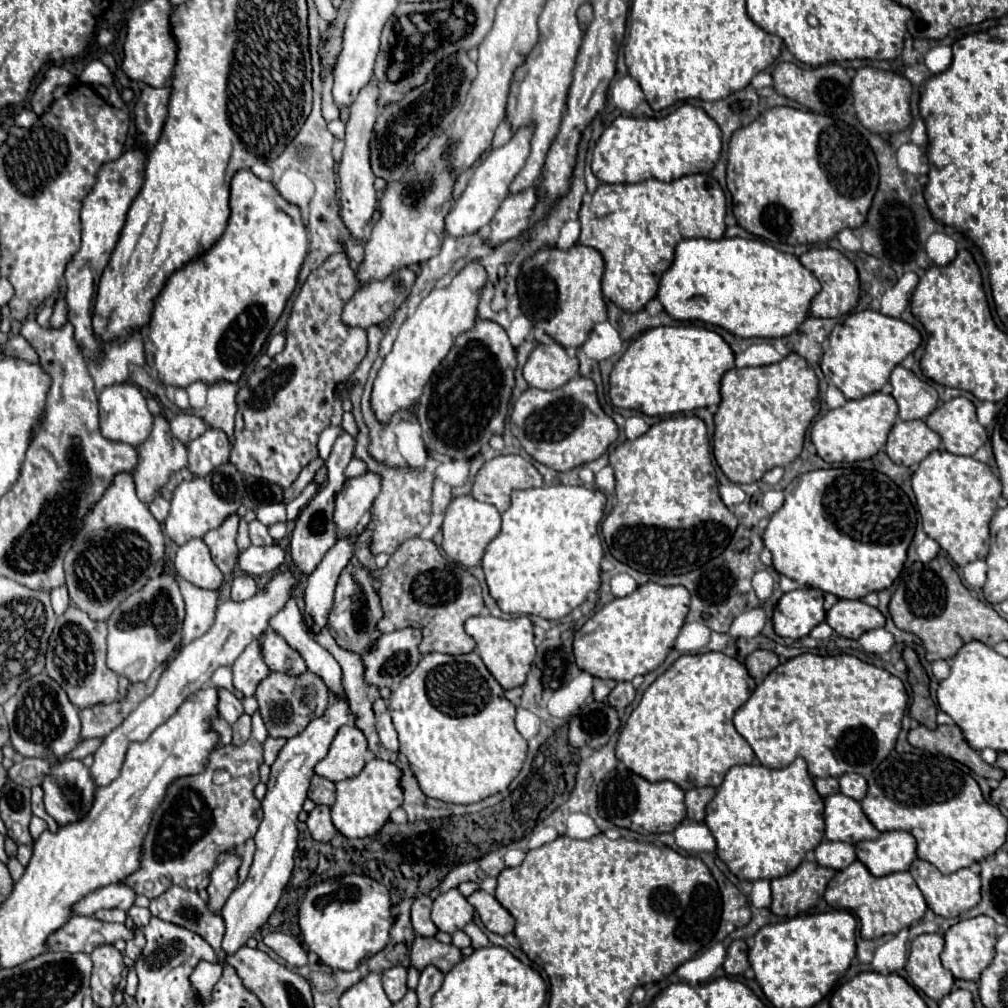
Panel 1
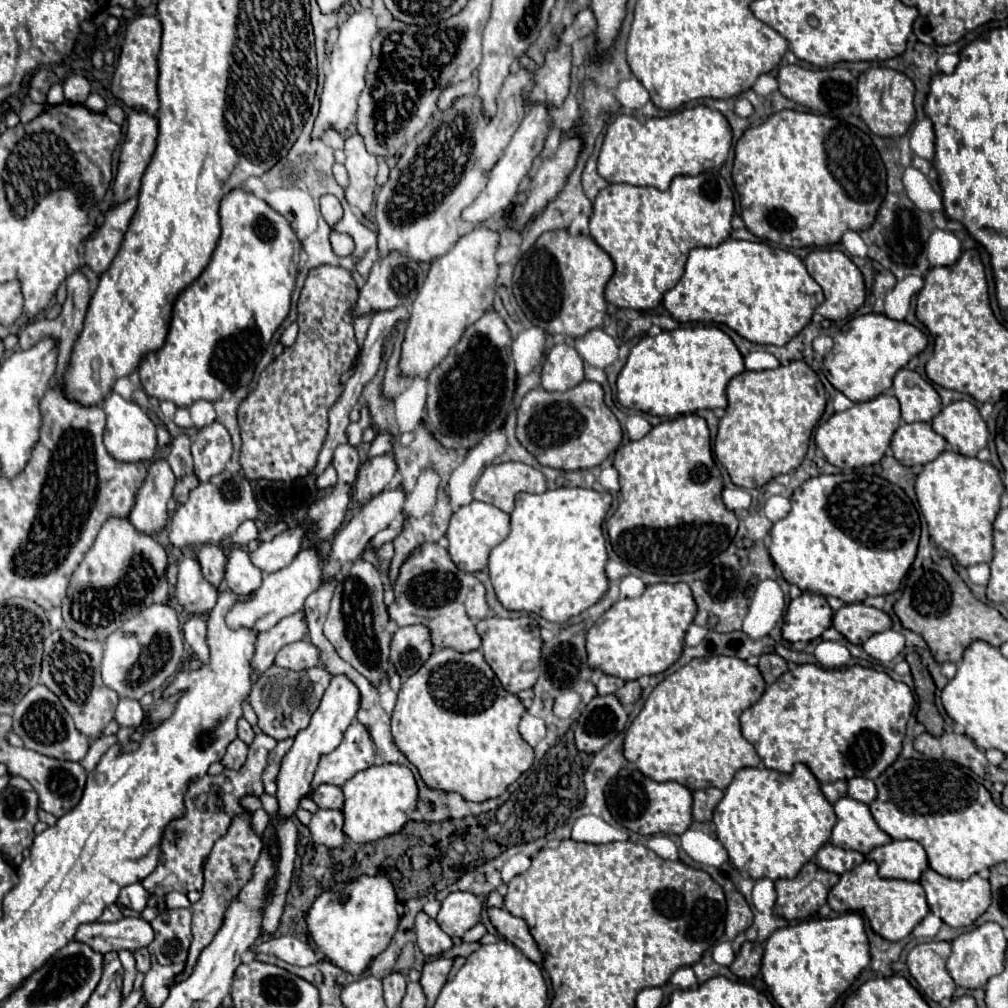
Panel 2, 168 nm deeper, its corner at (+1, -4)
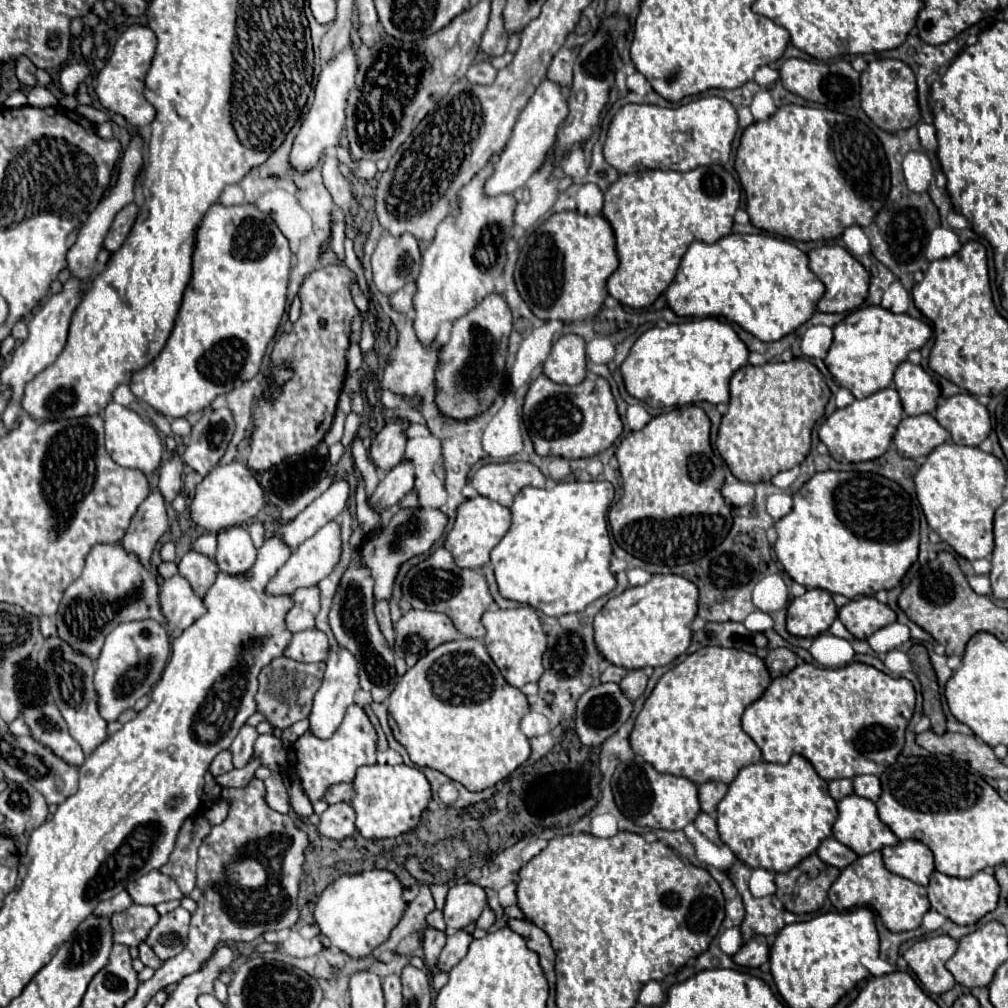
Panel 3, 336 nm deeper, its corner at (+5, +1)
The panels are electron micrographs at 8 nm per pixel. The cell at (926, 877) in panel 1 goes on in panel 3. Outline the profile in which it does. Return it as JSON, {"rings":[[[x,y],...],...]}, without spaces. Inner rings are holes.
{"rings":[[[934,871],[928,885],[928,899],[932,909],[958,925],[974,925],[986,913],[994,911],[998,907],[998,895],[1000,895],[1000,885],[996,883],[996,877],[986,871],[980,871],[970,879],[958,879]]]}

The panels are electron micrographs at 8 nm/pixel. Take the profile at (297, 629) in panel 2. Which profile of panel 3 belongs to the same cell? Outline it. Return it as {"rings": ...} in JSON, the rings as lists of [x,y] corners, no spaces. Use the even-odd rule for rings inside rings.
{"rings":[[[318,585],[298,589],[294,593],[294,607],[286,615],[288,629],[292,633],[312,629],[318,611],[320,611],[320,589],[318,589]]]}

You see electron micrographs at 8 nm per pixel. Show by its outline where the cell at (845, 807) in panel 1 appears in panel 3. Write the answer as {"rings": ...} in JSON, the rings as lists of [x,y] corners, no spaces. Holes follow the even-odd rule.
{"rings":[[[848,795],[838,801],[838,819],[832,831],[840,843],[860,857],[886,845],[900,843],[900,839],[880,821],[876,805],[860,795]]]}

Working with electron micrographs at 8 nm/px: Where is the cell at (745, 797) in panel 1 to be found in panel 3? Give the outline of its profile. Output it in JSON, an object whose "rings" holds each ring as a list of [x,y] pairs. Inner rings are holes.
{"rings":[[[794,755],[786,765],[752,763],[746,765],[730,783],[726,797],[718,805],[718,833],[720,839],[734,851],[734,855],[752,869],[766,869],[772,873],[788,873],[796,863],[812,855],[818,845],[832,835],[832,825],[838,817],[836,801],[828,795],[828,783],[814,771],[808,759]]]}

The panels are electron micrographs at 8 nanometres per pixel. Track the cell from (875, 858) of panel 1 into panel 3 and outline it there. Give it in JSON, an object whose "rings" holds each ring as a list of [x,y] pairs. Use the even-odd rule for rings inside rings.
{"rings":[[[908,839],[900,845],[884,847],[882,855],[888,871],[906,877],[914,883],[920,883],[924,887],[928,885],[930,875],[934,871],[934,855],[930,847],[926,847],[924,843]]]}

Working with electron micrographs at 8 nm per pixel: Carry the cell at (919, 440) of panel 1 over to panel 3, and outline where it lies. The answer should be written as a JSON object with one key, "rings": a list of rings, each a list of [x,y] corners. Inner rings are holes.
{"rings":[[[928,413],[904,417],[894,435],[898,453],[908,459],[930,455],[932,449],[946,441],[950,441],[950,433],[934,419],[934,415]]]}

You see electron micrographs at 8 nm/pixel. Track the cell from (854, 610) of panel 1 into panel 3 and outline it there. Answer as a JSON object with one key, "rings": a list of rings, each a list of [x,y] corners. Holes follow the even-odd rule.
{"rings":[[[876,597],[852,599],[838,611],[838,619],[856,639],[868,639],[878,629],[896,621],[896,613]]]}

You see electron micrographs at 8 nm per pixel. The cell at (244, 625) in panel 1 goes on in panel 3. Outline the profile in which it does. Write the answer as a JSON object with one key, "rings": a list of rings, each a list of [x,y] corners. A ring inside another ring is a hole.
{"rings":[[[330,521],[326,523],[318,533],[314,533],[310,539],[306,539],[294,553],[292,557],[286,561],[286,565],[276,573],[276,577],[270,581],[268,585],[268,593],[272,595],[288,595],[294,593],[300,587],[312,587],[316,585],[320,579],[328,577],[336,563],[340,561],[342,555],[342,539],[340,539],[340,523]]]}

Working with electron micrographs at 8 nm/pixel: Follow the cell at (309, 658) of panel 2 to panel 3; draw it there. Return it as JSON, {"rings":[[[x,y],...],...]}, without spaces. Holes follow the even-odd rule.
{"rings":[[[306,629],[306,631],[294,633],[292,643],[284,651],[284,655],[300,663],[318,663],[328,657],[328,651],[330,651],[328,637],[322,631]]]}

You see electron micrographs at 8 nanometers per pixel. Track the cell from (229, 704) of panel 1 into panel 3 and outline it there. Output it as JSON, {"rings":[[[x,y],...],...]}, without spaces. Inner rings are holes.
{"rings":[[[244,725],[238,733],[238,737],[232,741],[230,751],[232,751],[232,763],[236,769],[246,767],[246,763],[250,761],[252,753],[254,753],[254,741],[258,739],[258,731],[256,727]]]}

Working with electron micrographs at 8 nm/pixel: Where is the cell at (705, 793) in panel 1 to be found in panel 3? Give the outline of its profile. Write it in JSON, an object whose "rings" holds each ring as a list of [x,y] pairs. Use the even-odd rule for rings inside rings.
{"rings":[[[710,781],[710,783],[704,783],[698,787],[698,795],[700,795],[700,807],[704,813],[708,815],[714,815],[720,799],[724,799],[728,791],[728,785],[726,783],[716,783],[716,781]]]}

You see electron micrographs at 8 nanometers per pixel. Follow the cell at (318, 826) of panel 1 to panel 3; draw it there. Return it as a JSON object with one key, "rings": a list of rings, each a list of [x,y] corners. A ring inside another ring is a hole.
{"rings":[[[336,803],[336,805],[330,805],[328,811],[324,811],[320,815],[318,831],[324,837],[340,841],[340,839],[346,839],[356,833],[354,821],[356,821],[356,813],[354,813],[352,805],[350,803]]]}

